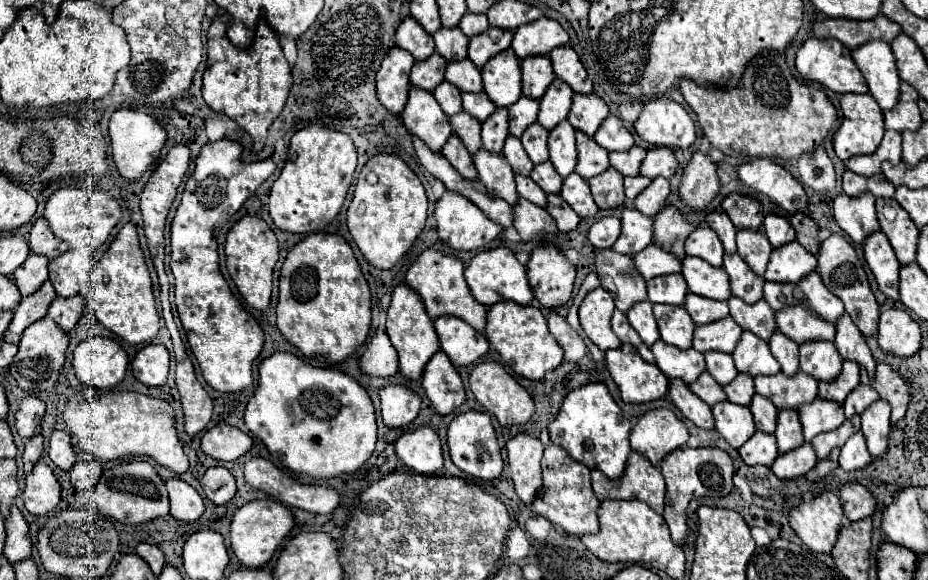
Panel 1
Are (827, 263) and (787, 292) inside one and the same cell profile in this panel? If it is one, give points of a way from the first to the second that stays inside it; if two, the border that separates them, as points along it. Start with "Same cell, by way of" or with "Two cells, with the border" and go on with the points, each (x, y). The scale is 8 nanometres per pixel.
Two cells, with the border (816, 270), (820, 274), (824, 285), (836, 297), (842, 300), (845, 312)

